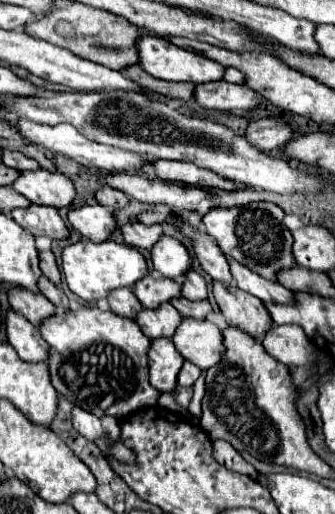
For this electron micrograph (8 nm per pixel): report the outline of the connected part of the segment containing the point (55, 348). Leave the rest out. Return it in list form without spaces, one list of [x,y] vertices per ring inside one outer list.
[[[96,306],[66,310],[40,322],[40,334],[48,342],[48,370],[52,386],[70,404],[94,416],[128,418],[134,412],[154,406],[156,390],[148,382],[150,340],[130,318],[102,312]]]

